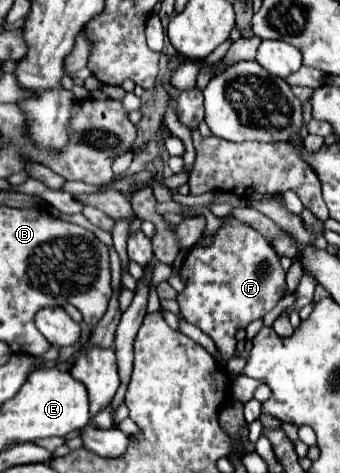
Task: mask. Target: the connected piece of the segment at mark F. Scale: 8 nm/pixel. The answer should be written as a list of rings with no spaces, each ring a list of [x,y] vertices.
[[[228,220],[212,246],[192,248],[180,274],[186,288],[176,296],[176,302],[184,320],[208,334],[224,360],[234,356],[236,332],[268,314],[286,292],[286,272],[280,266],[278,254],[260,232],[238,220]]]

